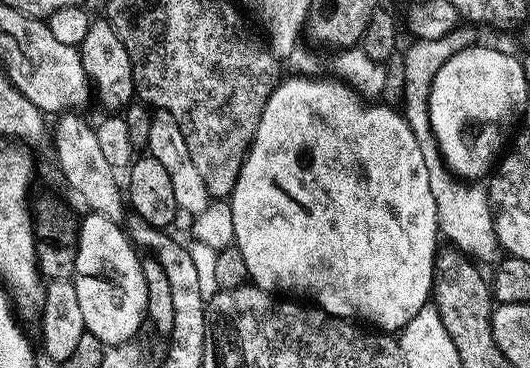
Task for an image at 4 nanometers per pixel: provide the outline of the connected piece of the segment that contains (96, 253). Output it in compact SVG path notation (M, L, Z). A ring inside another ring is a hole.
M87 214L78 225L75 248L73 283L87 331L92 332L104 346L132 341L139 327L148 319L143 260L136 246L116 221Z

